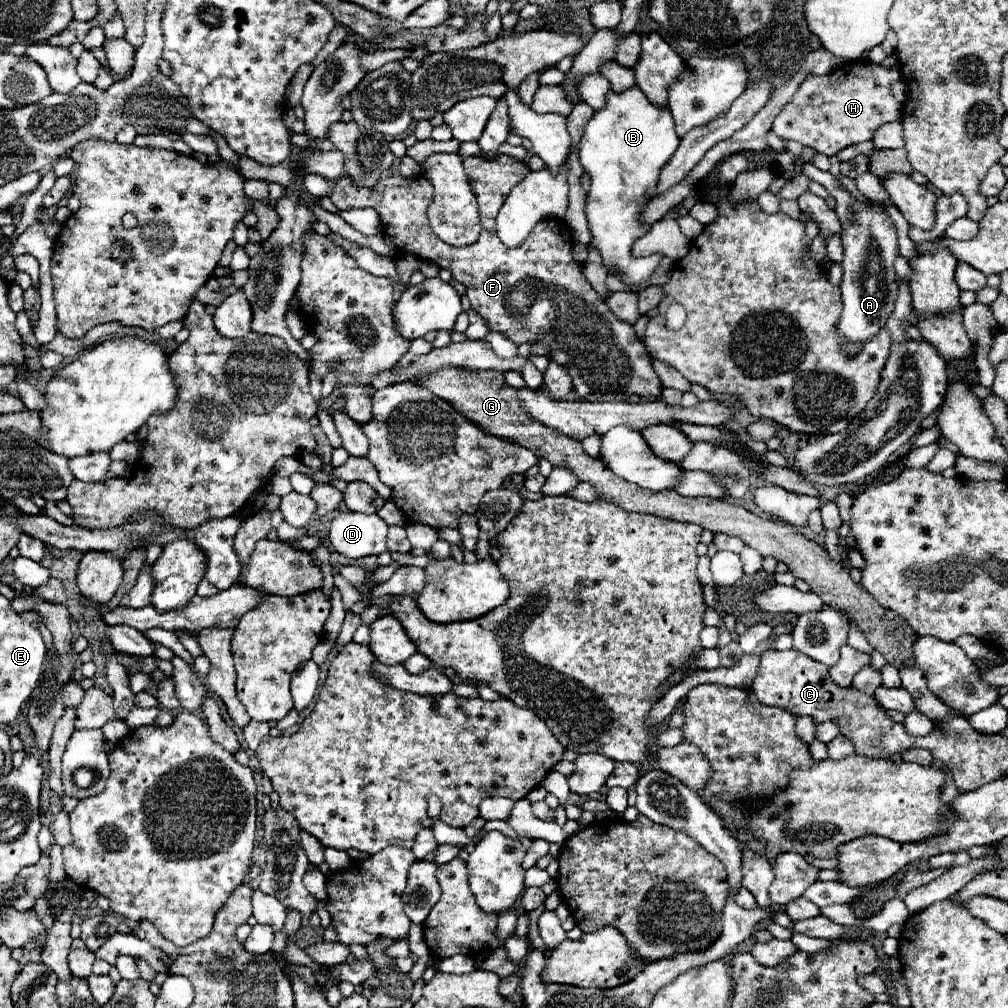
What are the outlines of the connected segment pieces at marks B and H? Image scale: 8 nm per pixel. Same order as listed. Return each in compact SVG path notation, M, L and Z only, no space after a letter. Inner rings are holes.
M630 87L622 93L610 91L606 107L594 113L580 139L580 163L592 179L586 199L586 217L594 237L592 247L600 251L606 269L618 267L618 279L626 285L644 283L662 257L650 255L634 259L630 247L636 237L648 231L638 223L640 209L648 201L646 191L656 189L660 169L668 163L678 143L680 139L674 131L670 109L650 103L638 87Z
M852 61L852 75L846 69L820 77L808 75L794 99L774 119L772 131L832 157L848 145L870 141L880 125L900 119L898 101L890 93L896 79L900 79L896 69L884 69L870 61Z

